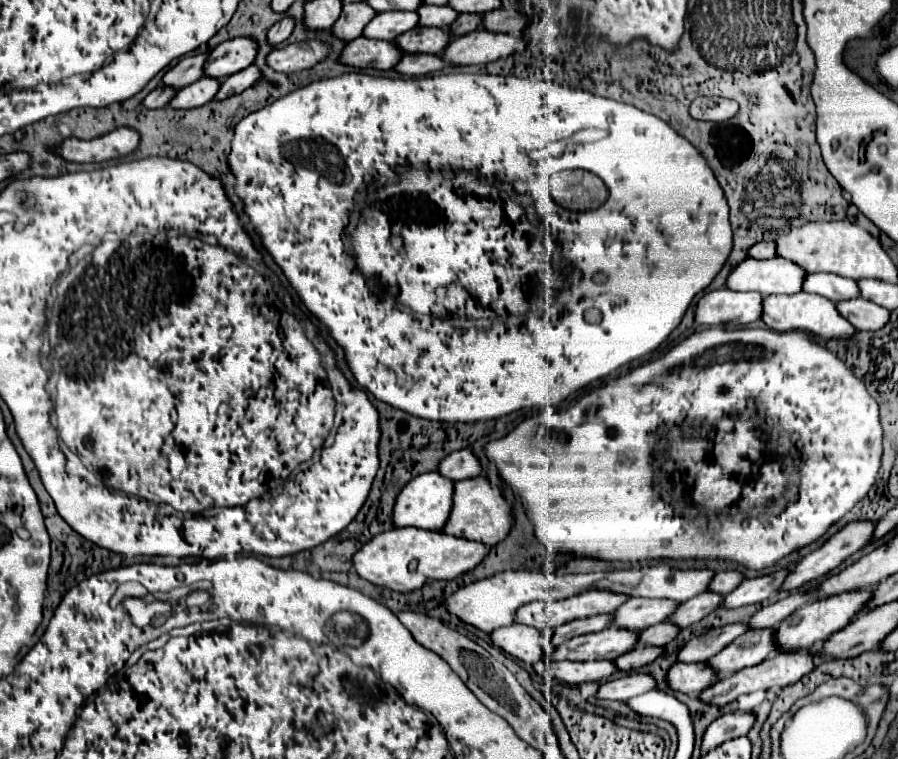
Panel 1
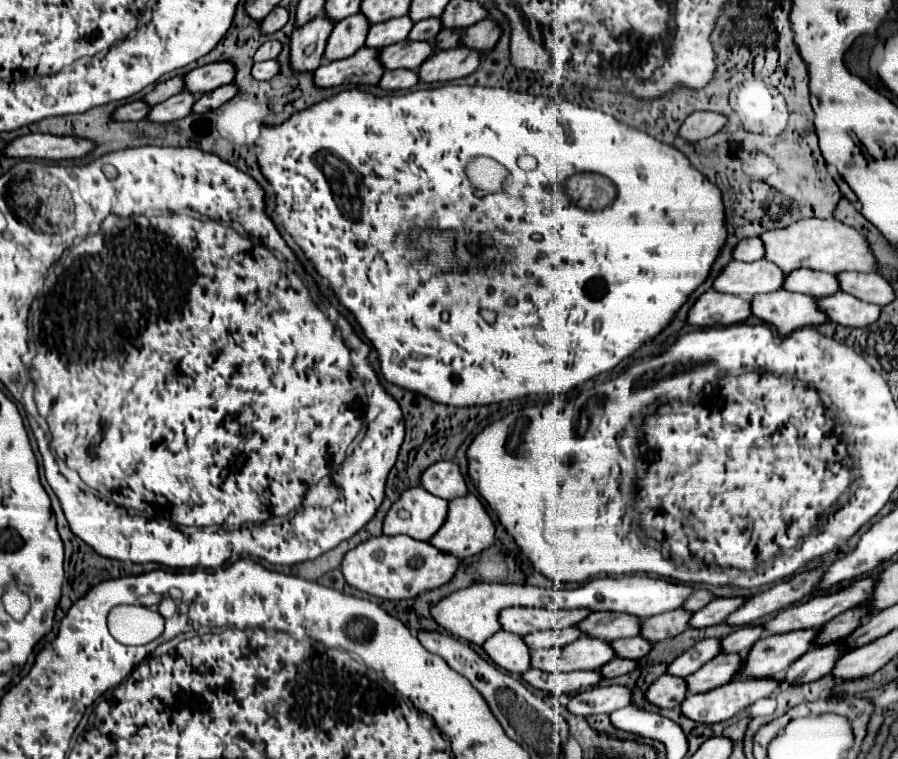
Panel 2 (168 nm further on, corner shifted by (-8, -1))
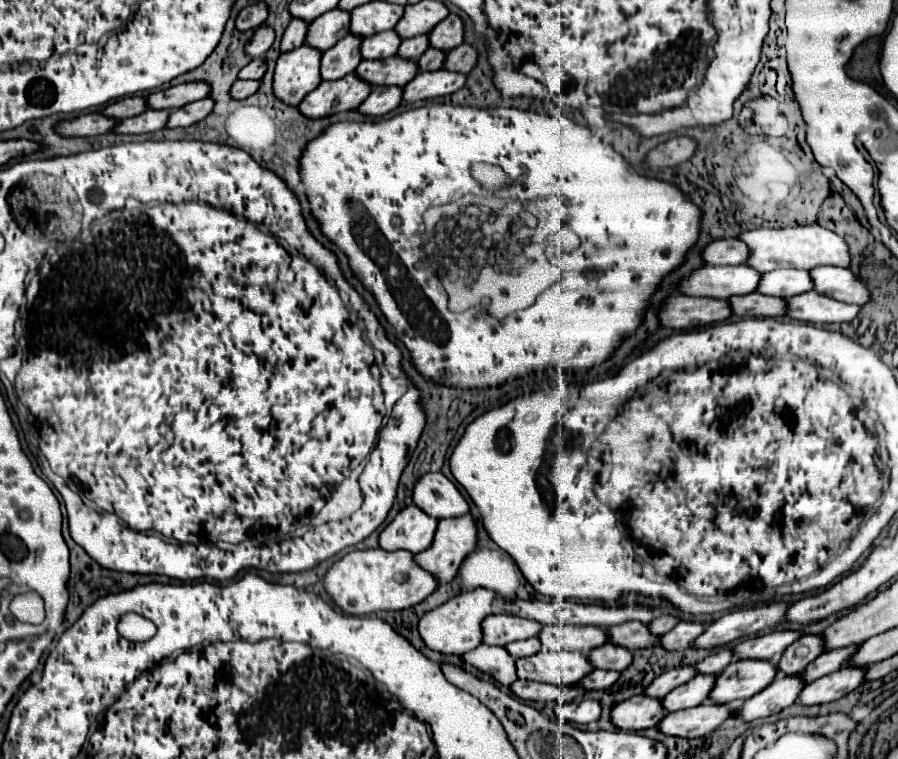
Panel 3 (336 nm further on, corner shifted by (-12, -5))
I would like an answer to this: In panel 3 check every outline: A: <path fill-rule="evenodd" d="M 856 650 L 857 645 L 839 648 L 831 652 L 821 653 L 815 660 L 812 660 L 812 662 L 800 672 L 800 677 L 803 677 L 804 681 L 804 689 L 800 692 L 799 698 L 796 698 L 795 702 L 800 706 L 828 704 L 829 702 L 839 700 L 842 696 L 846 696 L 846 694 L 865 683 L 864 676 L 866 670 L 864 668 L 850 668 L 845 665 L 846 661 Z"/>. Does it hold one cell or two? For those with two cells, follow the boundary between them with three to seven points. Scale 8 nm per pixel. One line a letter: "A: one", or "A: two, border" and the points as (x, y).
A: two, border (844, 665), (824, 675), (804, 685)

